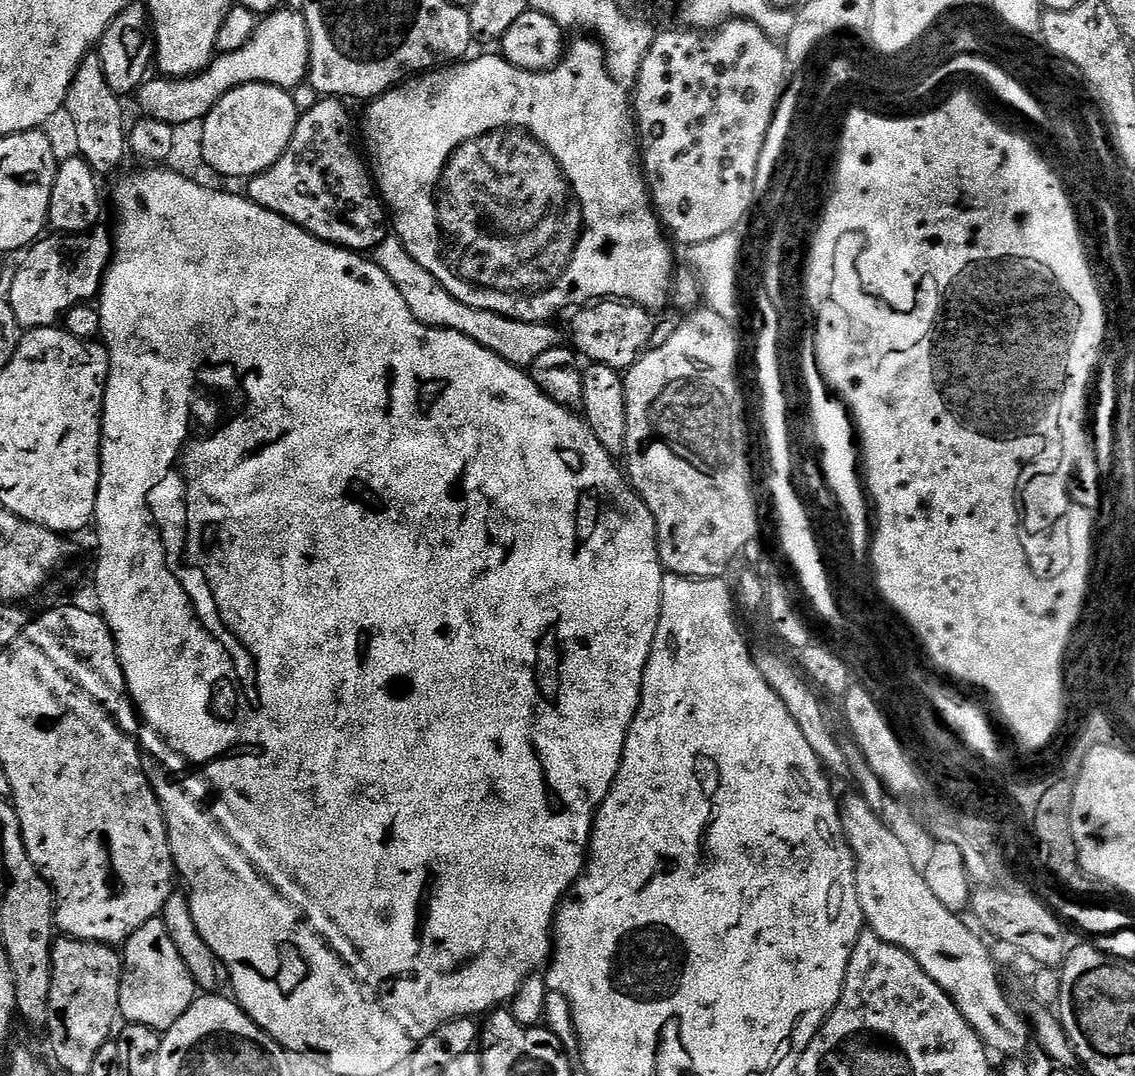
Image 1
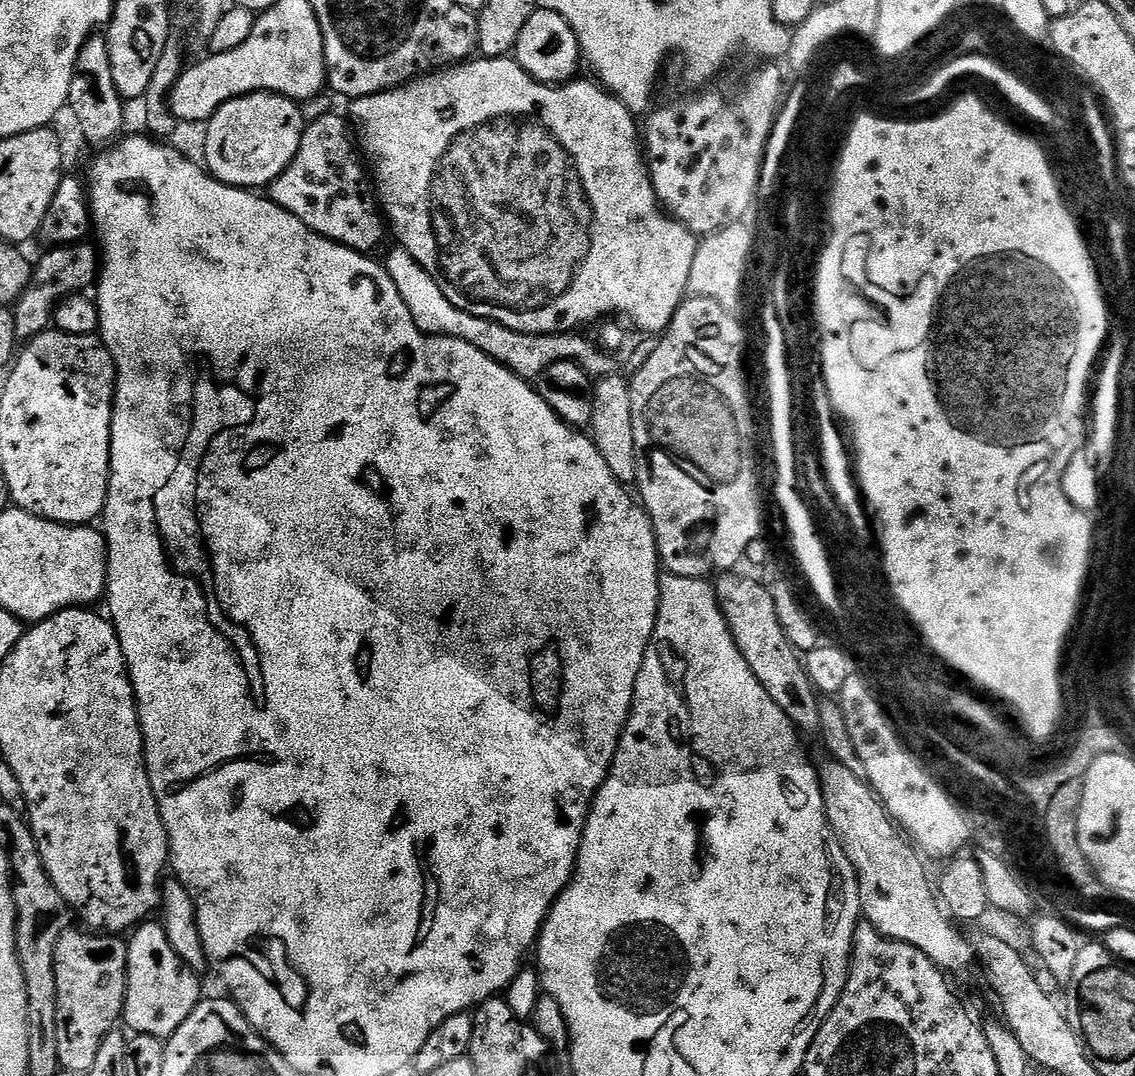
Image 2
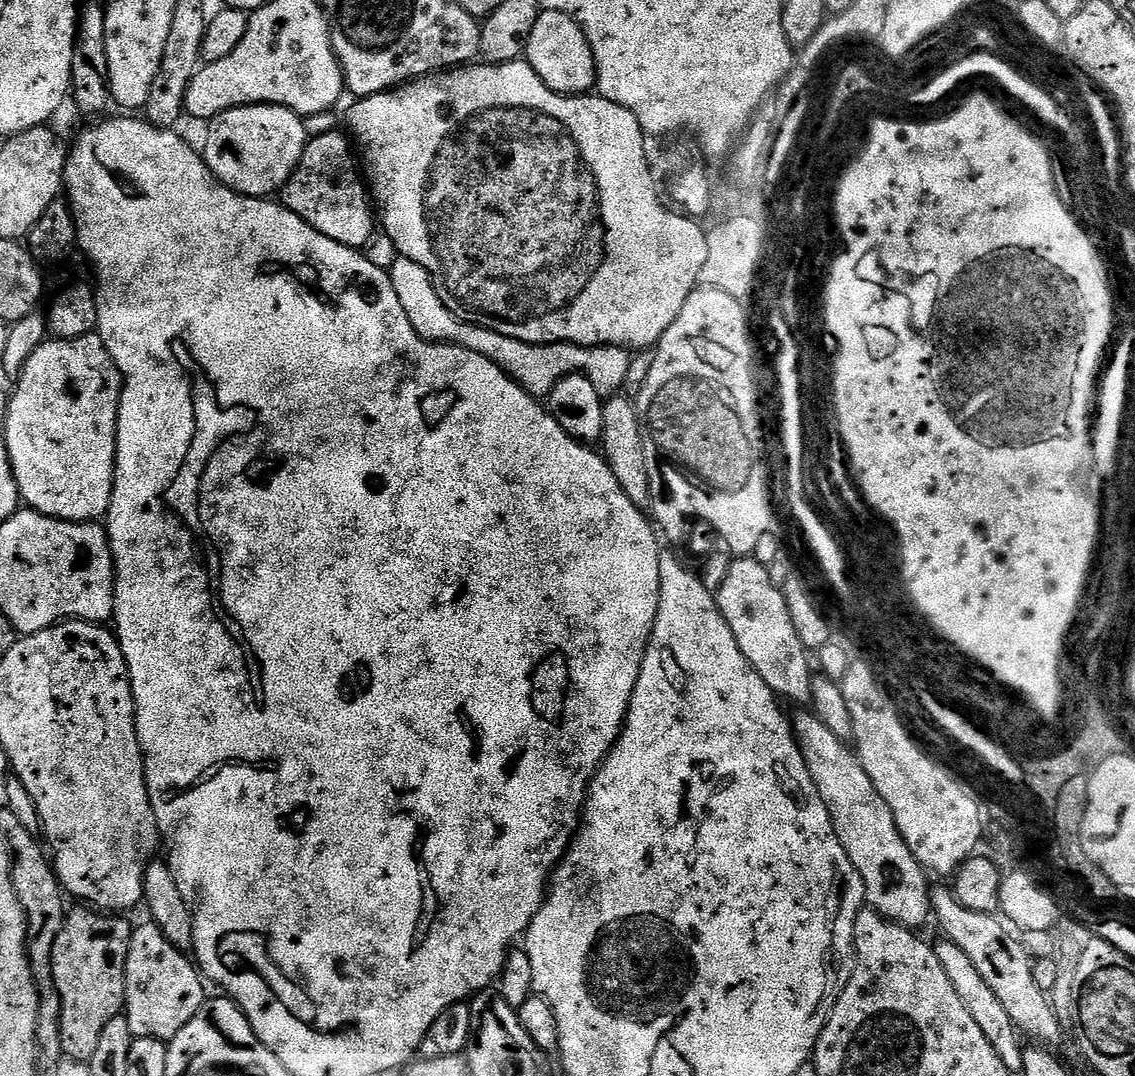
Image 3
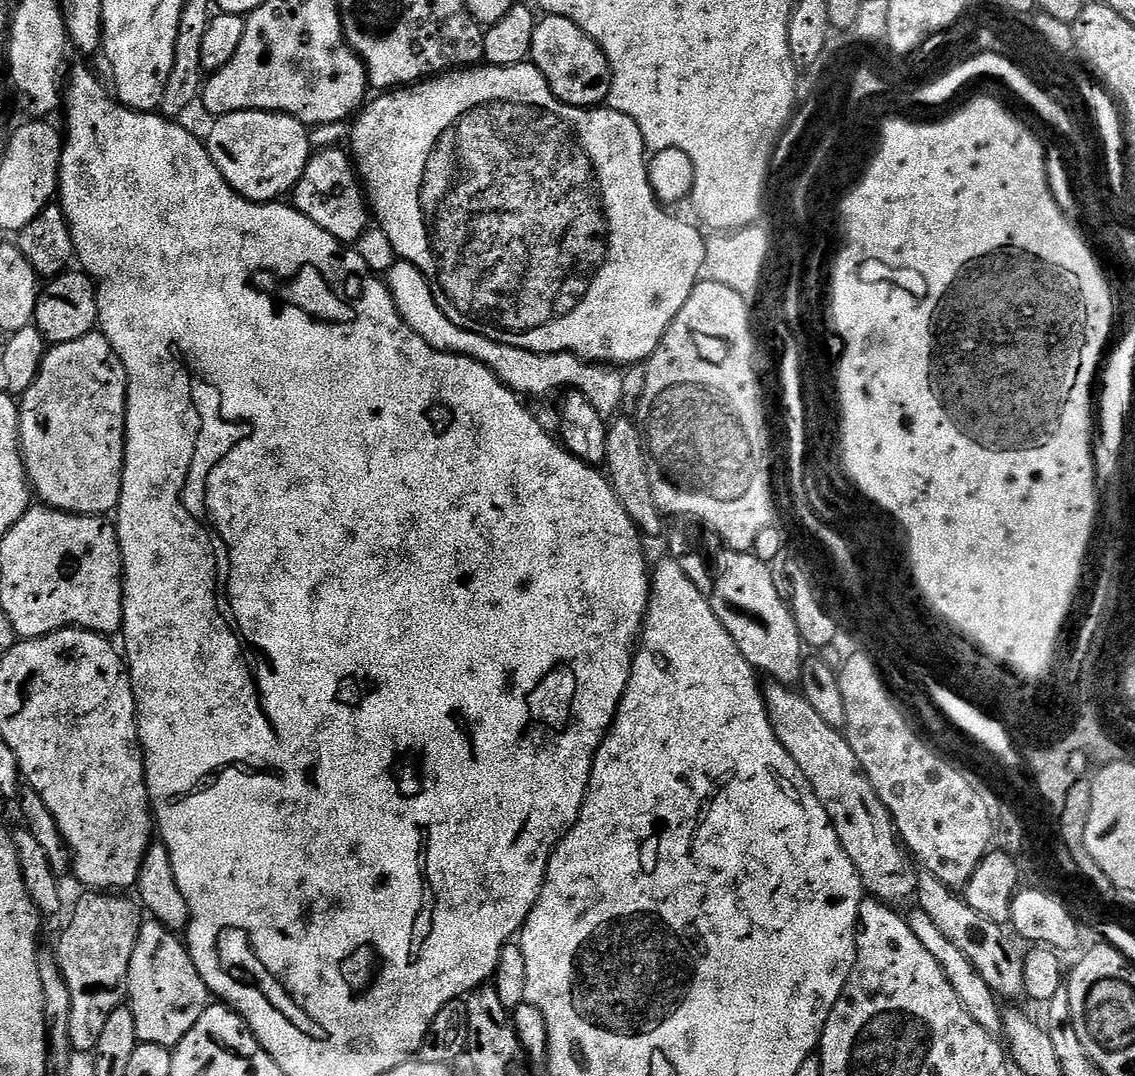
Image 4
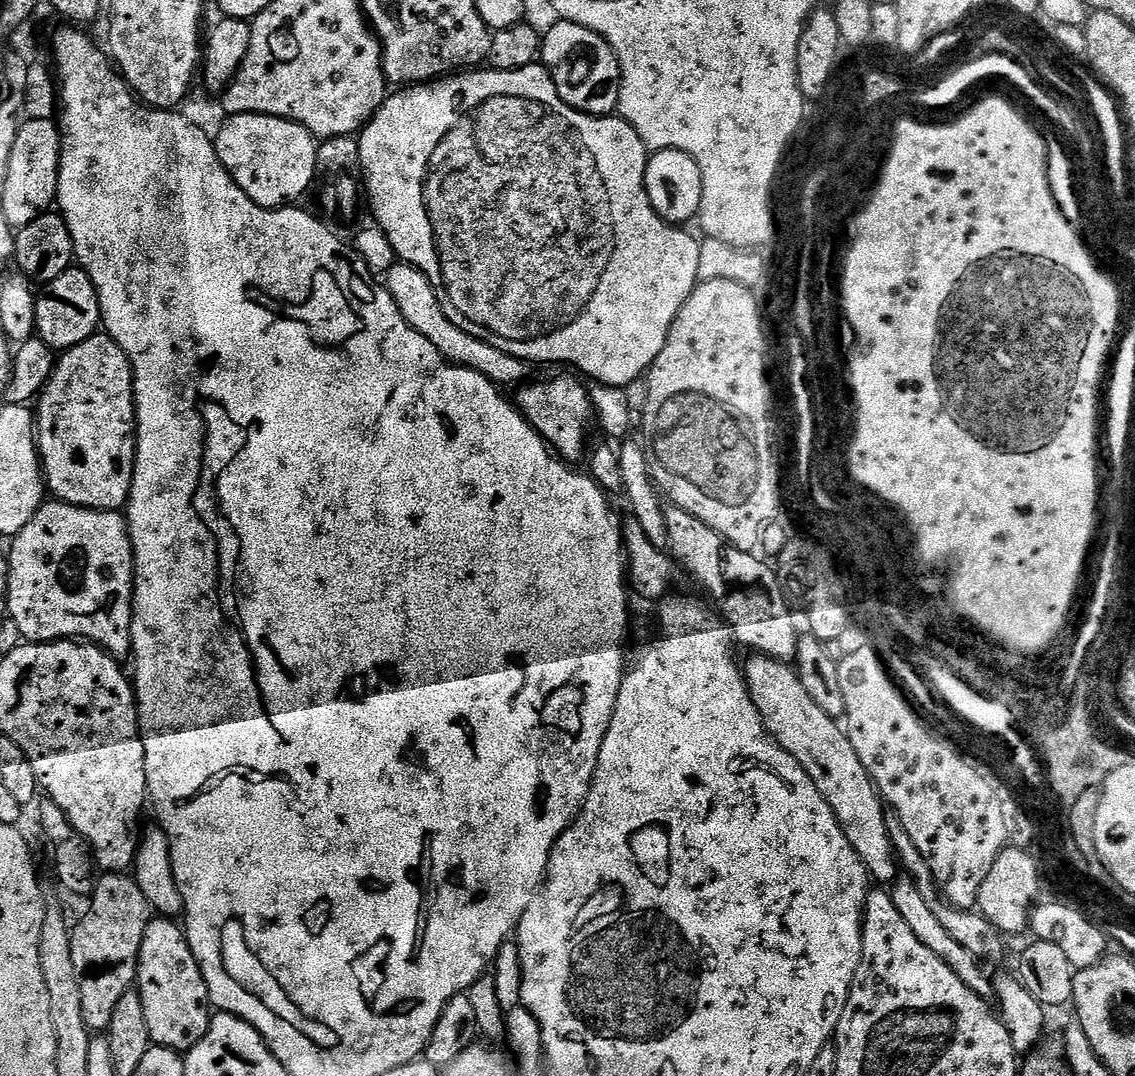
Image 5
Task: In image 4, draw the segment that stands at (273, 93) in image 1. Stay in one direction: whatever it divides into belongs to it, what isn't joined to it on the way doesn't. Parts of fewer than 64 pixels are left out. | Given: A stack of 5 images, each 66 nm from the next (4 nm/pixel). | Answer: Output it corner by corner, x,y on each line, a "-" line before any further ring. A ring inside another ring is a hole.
231,112
219,117
207,129
206,147
224,181
239,196
257,202
276,202
287,197
302,178
308,157
314,151
314,145
309,140
309,129
300,120
286,116
283,112

